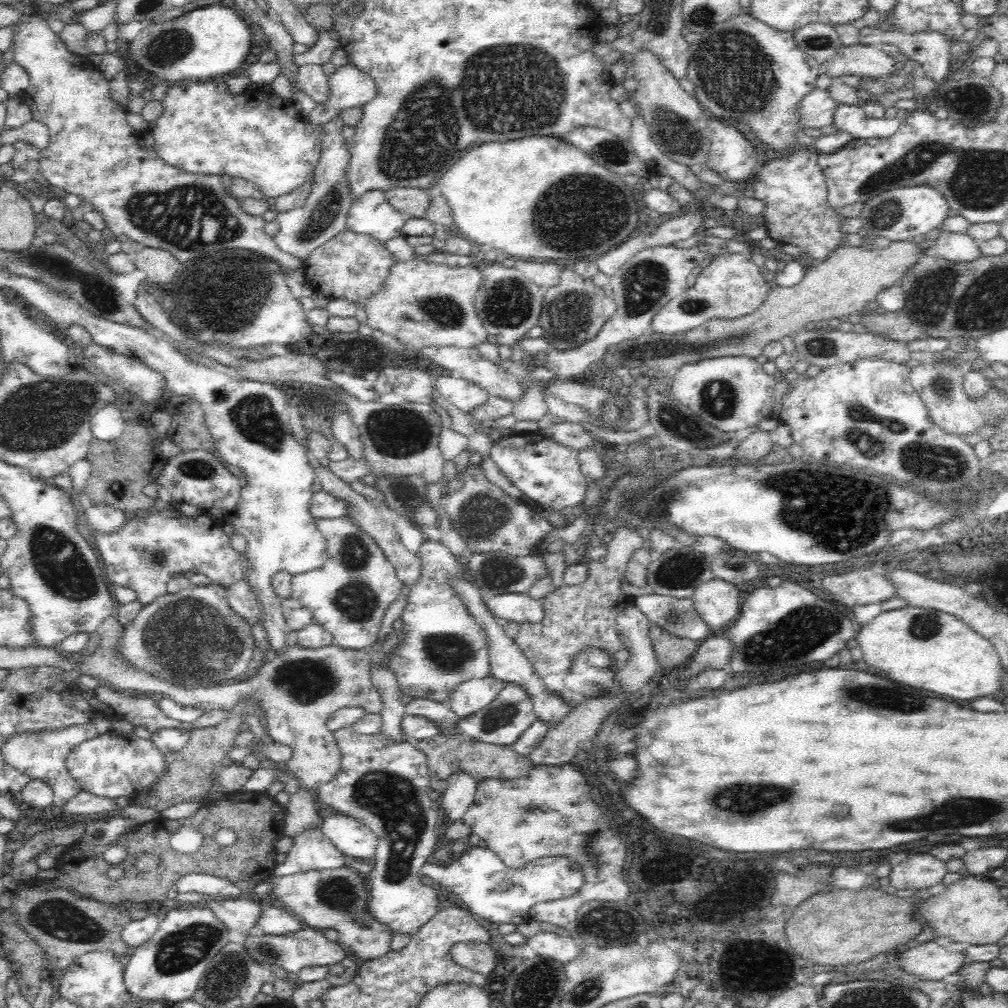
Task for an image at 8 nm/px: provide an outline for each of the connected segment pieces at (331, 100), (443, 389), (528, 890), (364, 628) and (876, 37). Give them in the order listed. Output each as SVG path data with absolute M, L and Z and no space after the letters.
M352 64L335 68L327 77L328 96L314 108L310 123L330 122L342 110L360 107L374 96L372 78Z
M455 374L437 376L433 380L433 391L467 415L472 408L482 404L488 398L488 393L479 388L476 383Z
M471 845L446 866L427 863L421 875L430 877L438 888L452 892L454 901L474 918L492 924L512 924L528 919L529 910L534 906L574 896L584 884L580 872L572 869L566 858L542 858L522 868L509 868L490 849Z
M350 515L338 519L315 518L315 524L316 529L325 539L327 559L316 570L291 575L291 599L310 611L313 622L332 635L334 645L348 650L357 650L361 654L366 647L379 638L380 623L384 618L384 612L398 598L403 584L380 545L358 525L356 519Z
M867 27L858 29L860 45L890 44L902 50L908 58L914 58L921 64L927 78L940 88L948 79L950 72L949 50L952 43L948 38L937 32L922 32L922 34L902 34L901 32L882 32L877 28Z

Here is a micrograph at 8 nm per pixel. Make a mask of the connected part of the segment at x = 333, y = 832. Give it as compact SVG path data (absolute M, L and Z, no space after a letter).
M336 814L323 820L321 829L332 846L344 856L364 863L374 859L377 848L377 836L353 817Z

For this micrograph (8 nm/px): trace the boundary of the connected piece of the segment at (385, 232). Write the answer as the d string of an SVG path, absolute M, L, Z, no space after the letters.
M382 190L371 191L352 203L347 214L347 230L382 242L402 234L400 227L406 218L388 202L386 196Z

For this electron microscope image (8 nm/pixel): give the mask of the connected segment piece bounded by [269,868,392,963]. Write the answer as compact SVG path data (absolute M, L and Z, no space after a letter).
M314 870L288 876L272 875L269 880L275 887L272 894L281 899L305 926L320 930L336 929L339 933L337 944L357 962L376 960L388 954L392 935L384 925L367 915L369 890L356 870Z

